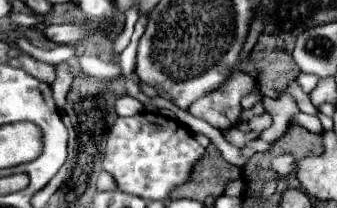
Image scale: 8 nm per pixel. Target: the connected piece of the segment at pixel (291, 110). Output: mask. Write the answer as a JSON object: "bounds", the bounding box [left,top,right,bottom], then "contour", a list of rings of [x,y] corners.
{"bounds":[259,94,300,143],"contour":[[[288,94],[282,96],[280,100],[265,96],[263,102],[266,111],[272,115],[272,124],[268,129],[261,132],[259,138],[273,143],[285,133],[290,118],[299,113],[300,110]]]}

